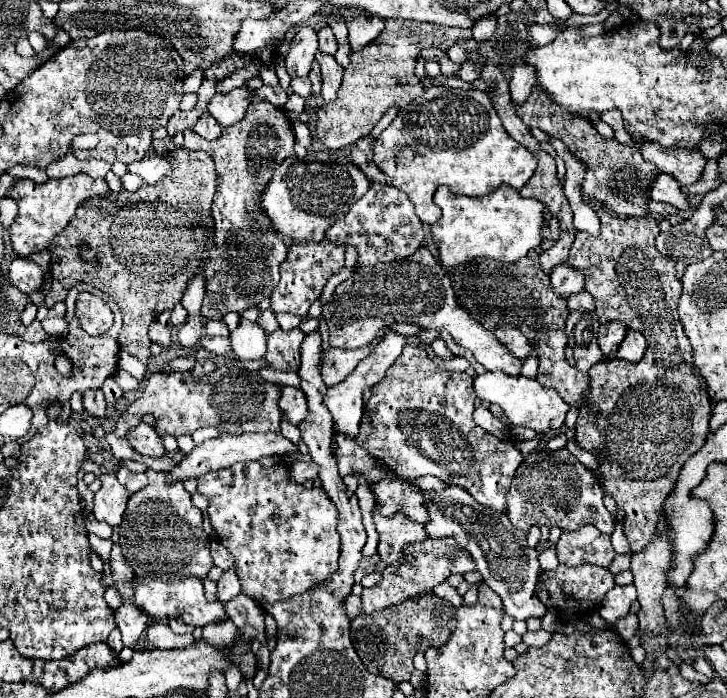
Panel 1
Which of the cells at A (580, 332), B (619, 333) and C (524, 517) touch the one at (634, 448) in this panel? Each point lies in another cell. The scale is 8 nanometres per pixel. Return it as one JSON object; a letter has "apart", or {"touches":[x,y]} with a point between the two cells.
{"A":{"touches":[595,364]},"B":{"touches":[619,321]},"C":{"touches":[600,484]}}

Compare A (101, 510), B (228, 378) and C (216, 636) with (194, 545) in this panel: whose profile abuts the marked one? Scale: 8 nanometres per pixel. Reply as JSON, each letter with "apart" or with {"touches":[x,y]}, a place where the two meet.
{"A":{"touches":[124,511]},"B":{"touches":[156,471]},"C":"apart"}

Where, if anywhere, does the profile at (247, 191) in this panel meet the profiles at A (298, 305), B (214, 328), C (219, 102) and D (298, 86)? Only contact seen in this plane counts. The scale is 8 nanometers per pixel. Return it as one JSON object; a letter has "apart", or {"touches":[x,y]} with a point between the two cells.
{"A":{"touches":[279,270]},"B":{"touches":[213,319]},"C":{"touches":[241,118]},"D":"apart"}

